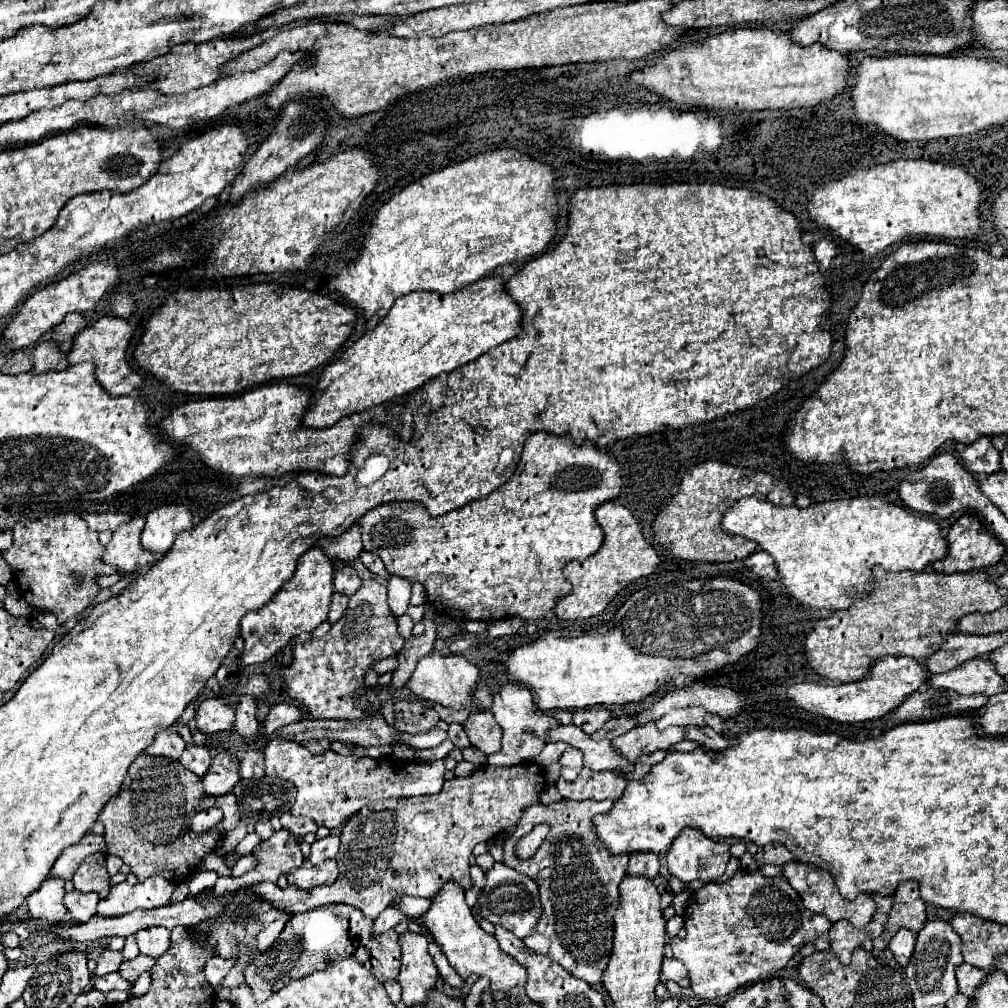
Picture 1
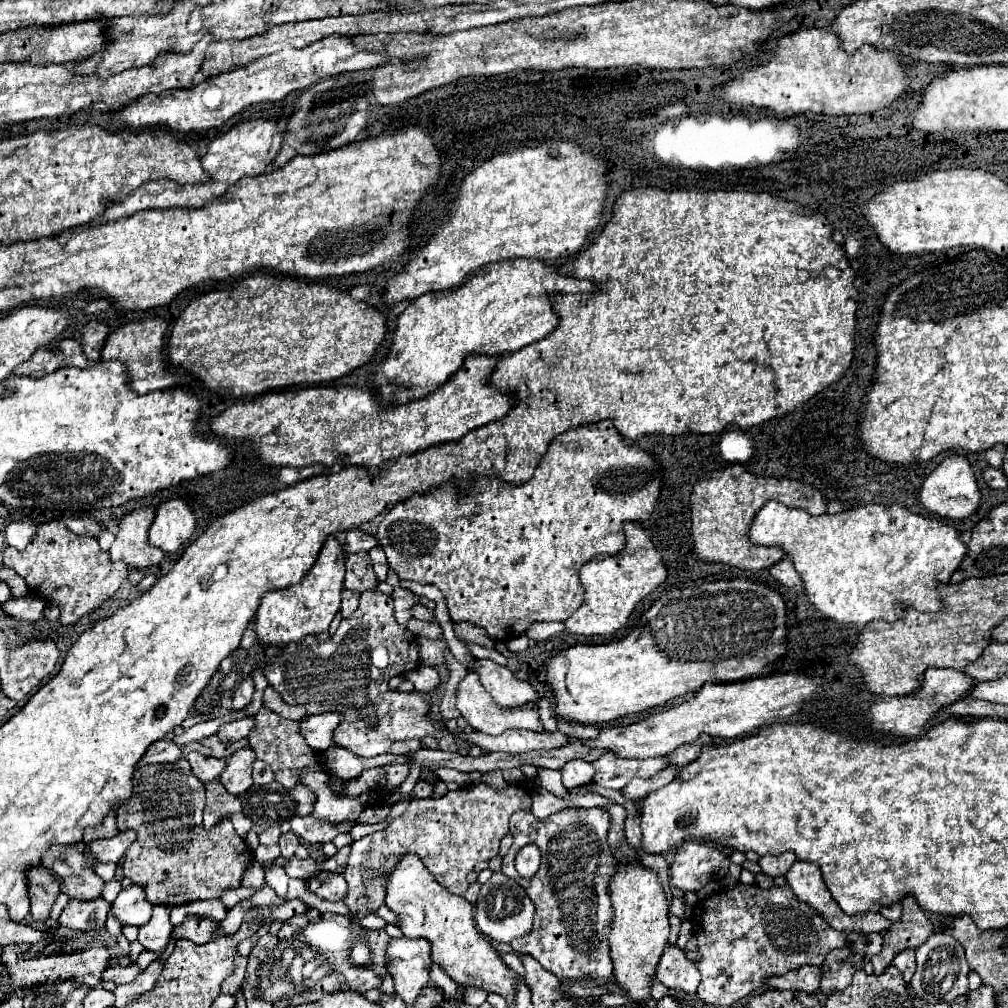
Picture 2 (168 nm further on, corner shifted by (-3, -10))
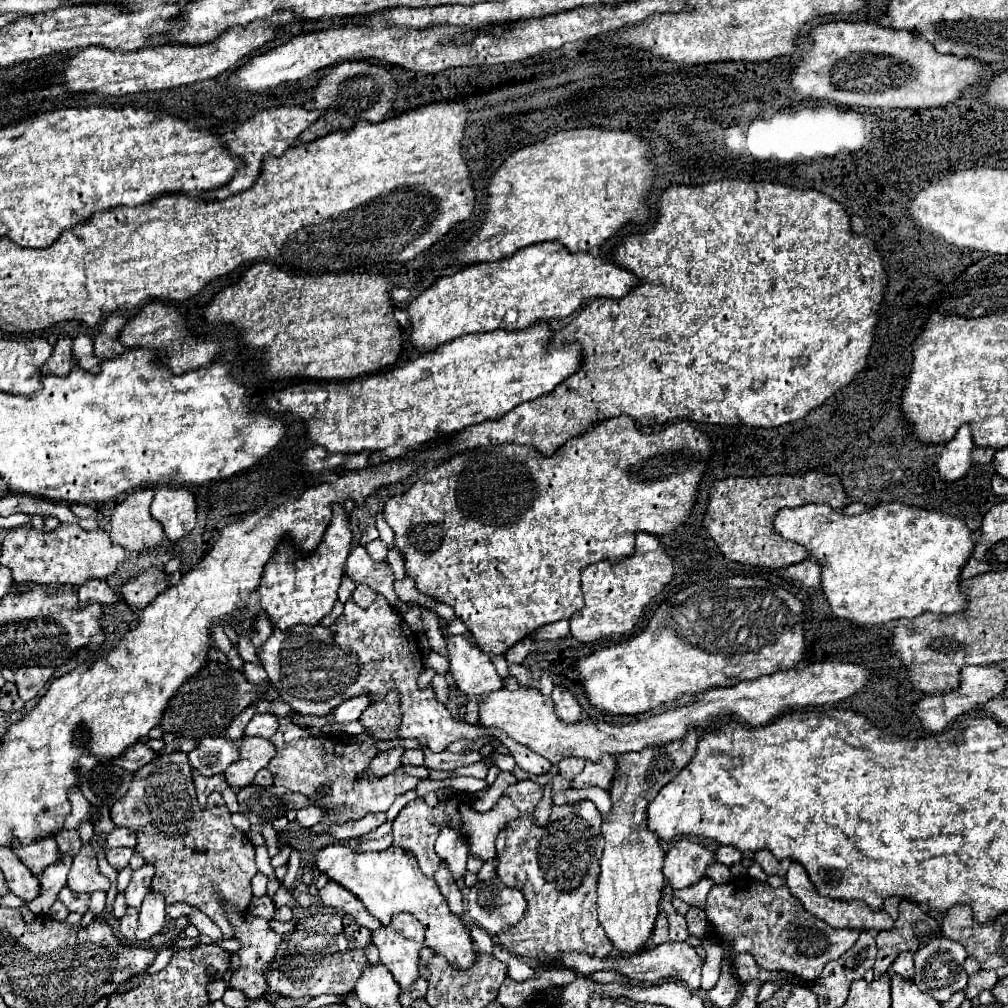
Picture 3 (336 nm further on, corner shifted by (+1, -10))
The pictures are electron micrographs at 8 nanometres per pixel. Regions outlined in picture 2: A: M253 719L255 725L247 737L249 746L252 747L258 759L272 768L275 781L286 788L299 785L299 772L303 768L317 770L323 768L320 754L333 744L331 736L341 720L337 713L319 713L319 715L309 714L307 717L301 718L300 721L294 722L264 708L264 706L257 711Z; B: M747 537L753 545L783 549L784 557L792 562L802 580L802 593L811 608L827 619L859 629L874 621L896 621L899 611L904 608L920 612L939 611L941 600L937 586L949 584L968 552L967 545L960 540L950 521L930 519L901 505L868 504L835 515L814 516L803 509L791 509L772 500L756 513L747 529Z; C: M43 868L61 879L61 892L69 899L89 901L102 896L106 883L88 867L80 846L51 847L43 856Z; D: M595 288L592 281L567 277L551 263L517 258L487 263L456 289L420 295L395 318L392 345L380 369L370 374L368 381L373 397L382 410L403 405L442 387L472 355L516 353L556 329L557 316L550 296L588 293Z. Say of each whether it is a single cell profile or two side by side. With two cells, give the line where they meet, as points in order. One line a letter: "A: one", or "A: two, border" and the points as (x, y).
A: two, border (297, 722), (297, 727), (303, 738), (319, 755)
B: one
C: one
D: one

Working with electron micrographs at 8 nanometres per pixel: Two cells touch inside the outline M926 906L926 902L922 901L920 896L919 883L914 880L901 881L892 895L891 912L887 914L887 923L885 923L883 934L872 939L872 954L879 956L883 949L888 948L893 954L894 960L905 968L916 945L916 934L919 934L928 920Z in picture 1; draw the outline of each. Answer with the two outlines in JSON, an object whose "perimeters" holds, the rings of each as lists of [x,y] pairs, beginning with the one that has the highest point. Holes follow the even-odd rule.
{"perimeters":[[[[914,880],[901,881],[892,895],[891,912],[887,914],[883,934],[872,939],[872,954],[879,956],[881,951],[887,948],[892,937],[901,929],[919,934],[928,920],[926,906],[926,902],[922,901],[920,896],[919,883]]],[[[901,929],[889,941],[887,948],[893,954],[894,960],[905,968],[910,961],[915,945],[916,934],[910,933],[907,929]]]]}

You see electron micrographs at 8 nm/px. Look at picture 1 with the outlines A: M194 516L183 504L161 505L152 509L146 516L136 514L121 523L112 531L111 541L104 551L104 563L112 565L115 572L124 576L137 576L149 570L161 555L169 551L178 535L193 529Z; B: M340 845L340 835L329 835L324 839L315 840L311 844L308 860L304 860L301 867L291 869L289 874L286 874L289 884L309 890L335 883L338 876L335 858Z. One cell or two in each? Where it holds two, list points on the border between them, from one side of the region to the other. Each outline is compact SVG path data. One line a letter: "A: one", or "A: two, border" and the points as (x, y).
A: two, border (146, 516), (139, 541), (145, 548), (152, 550), (159, 556)
B: two, border (308, 859), (311, 863), (319, 863), (325, 859), (334, 859)

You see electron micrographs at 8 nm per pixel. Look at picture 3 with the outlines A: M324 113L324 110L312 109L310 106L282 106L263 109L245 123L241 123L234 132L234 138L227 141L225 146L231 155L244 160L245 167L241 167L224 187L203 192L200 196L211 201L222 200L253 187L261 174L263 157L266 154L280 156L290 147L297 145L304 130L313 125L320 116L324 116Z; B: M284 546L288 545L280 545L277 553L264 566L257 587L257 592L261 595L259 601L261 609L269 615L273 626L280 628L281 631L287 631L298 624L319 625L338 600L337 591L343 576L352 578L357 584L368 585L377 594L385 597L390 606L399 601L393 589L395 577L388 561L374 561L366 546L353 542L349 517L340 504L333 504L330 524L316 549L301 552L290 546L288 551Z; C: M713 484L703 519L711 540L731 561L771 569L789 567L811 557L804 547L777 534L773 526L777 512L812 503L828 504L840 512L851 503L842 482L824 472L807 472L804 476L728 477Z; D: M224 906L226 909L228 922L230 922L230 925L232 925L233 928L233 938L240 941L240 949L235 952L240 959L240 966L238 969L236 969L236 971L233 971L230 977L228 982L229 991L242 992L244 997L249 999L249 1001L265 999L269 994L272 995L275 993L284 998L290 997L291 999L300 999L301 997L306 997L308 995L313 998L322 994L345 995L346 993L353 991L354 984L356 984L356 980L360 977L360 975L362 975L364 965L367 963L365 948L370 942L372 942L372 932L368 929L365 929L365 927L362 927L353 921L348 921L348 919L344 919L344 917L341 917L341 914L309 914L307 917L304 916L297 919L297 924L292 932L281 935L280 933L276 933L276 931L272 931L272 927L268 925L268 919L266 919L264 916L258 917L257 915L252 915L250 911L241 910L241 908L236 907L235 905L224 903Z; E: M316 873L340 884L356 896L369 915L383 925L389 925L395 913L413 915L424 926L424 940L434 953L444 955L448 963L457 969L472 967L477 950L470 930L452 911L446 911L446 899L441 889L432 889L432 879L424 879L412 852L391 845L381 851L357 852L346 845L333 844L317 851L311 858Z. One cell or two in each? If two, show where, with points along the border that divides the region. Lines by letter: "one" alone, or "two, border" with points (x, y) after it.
A: one
B: two, border (354, 543), (346, 557), (345, 575)
C: one
D: two, border (285, 935), (278, 950), (279, 955), (274, 960), (270, 970), (265, 974), (269, 993)
E: one

